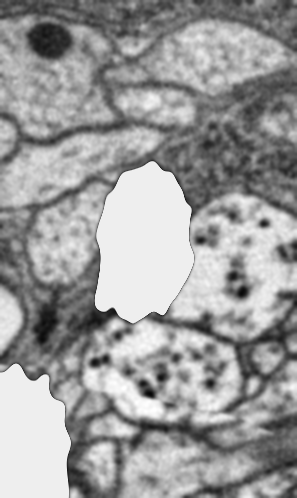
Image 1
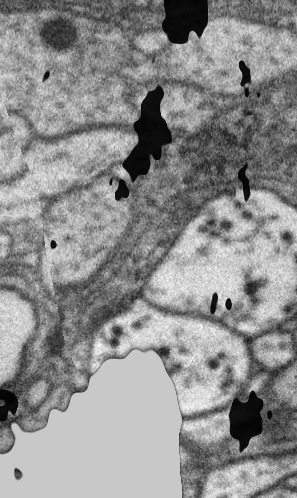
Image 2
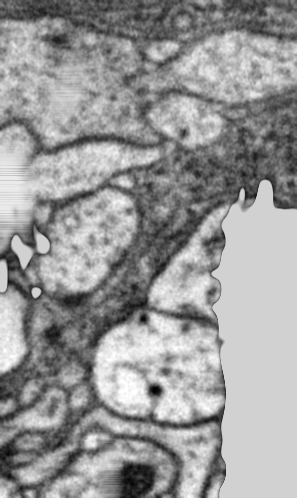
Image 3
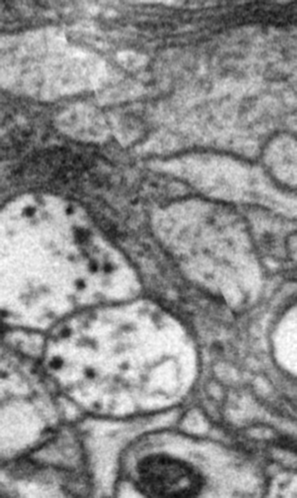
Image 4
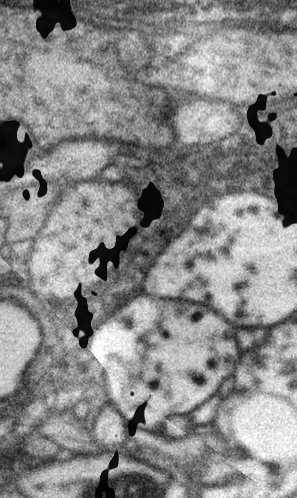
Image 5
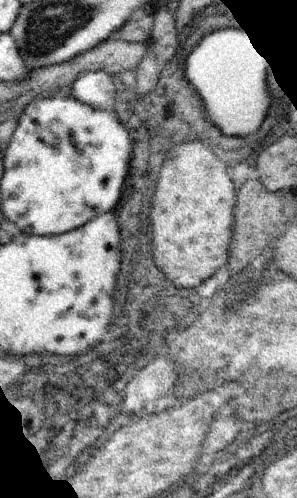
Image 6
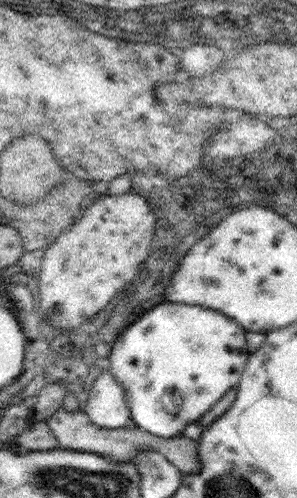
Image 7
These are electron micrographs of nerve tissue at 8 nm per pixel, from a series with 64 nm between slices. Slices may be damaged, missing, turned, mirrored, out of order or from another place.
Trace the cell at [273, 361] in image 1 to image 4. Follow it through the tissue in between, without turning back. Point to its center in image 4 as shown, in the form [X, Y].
[29, 344]

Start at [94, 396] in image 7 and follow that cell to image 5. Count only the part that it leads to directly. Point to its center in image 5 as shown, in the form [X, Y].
[109, 431]

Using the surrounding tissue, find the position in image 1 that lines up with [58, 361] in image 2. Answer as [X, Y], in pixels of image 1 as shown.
[45, 350]

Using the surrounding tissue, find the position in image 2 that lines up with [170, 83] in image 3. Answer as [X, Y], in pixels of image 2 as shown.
[168, 75]

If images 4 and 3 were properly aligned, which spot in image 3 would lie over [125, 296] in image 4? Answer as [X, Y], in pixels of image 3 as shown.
[166, 304]

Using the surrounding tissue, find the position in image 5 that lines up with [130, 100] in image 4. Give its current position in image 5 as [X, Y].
[162, 83]

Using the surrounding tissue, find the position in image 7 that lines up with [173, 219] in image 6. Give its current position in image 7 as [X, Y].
[112, 260]

